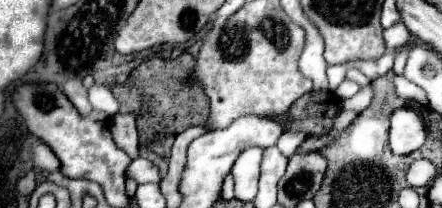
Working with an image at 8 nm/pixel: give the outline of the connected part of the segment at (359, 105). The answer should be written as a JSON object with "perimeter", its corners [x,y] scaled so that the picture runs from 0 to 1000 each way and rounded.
{"perimeter":[[[833,404],[801,471],[778,481],[774,510],[778,510],[778,529],[805,529],[805,538],[814,538],[814,529],[824,529],[842,490],[842,462],[846,462],[846,423],[842,423],[842,404]]]}

